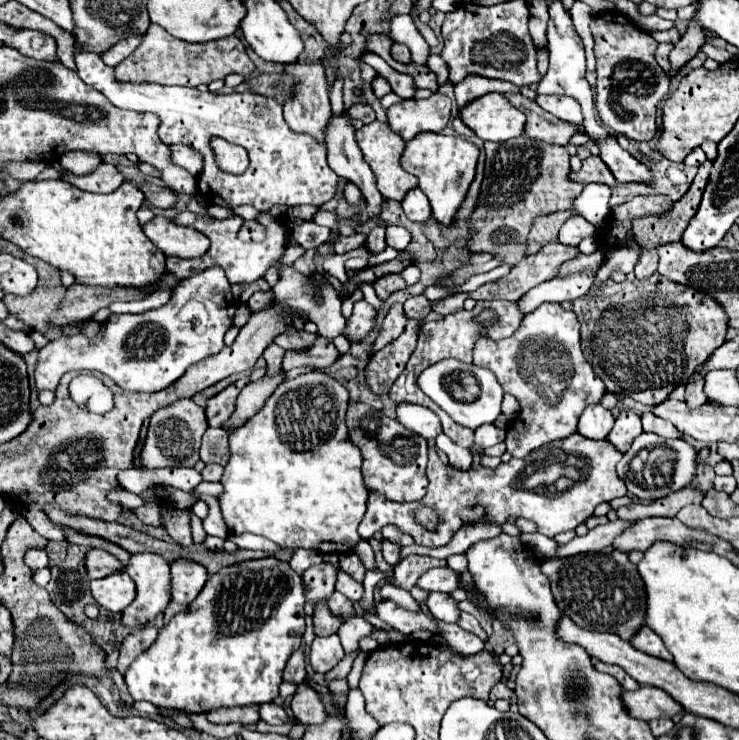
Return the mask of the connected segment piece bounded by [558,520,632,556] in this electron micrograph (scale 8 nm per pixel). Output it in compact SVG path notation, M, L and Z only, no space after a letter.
M614 520L614 522L608 522L606 526L596 526L586 536L576 536L572 542L562 544L558 548L558 556L570 556L570 554L580 554L580 552L598 552L606 546L612 546L614 538L620 536L630 526L632 526L632 522L628 522L628 520Z

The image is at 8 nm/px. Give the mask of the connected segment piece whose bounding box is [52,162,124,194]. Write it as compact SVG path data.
M54 162L52 166L60 172L62 180L78 186L80 190L88 190L88 192L110 194L124 182L124 176L118 172L118 168L114 164L106 164L106 162L100 162L90 174L84 174L84 176L76 176L76 174L64 170L60 166L60 162Z

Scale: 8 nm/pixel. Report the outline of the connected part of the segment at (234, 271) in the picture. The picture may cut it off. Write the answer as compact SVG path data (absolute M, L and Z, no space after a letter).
M180 212L180 216L176 218L178 224L182 226L194 226L198 232L202 232L208 240L210 240L210 248L208 248L208 254L206 258L196 258L196 260L182 260L180 268L182 268L182 274L174 274L176 280L184 280L192 274L198 274L198 272L204 272L206 268L218 264L224 268L226 276L228 276L228 282L230 284L242 284L242 282L256 282L260 278L266 276L266 270L270 266L278 266L280 258L284 256L284 250L286 250L286 244L288 244L288 228L286 228L286 220L282 218L276 218L268 212L260 212L258 214L258 222L266 228L266 238L262 242L242 242L238 238L238 232L242 228L242 218L232 214L230 218L224 218L224 220L216 220L216 218L210 218L210 216L198 216L194 212Z

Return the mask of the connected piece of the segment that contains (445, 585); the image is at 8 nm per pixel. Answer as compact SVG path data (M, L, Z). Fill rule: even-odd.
M448 566L444 568L432 568L426 574L422 574L416 582L418 588L432 592L432 590L454 590L458 588L458 574L450 570Z

